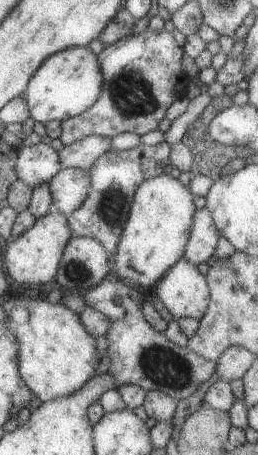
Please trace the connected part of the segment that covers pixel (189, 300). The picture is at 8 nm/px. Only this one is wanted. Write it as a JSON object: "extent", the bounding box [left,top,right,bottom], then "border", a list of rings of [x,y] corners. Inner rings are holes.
{"extent":[153,257,211,320],"border":[[[183,257],[170,268],[168,273],[162,276],[162,279],[155,285],[153,292],[176,320],[182,317],[193,317],[201,320],[206,315],[211,295],[206,276],[198,271],[197,265],[186,261]]]}

